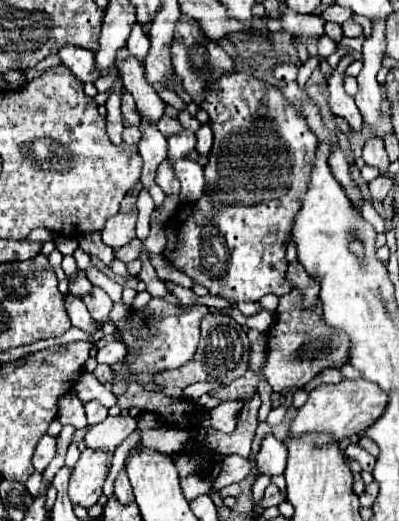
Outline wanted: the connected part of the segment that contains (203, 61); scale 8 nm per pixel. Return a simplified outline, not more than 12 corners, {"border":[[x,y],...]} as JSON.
{"border":[[190,16],[174,28],[172,66],[200,104],[232,58]]}

